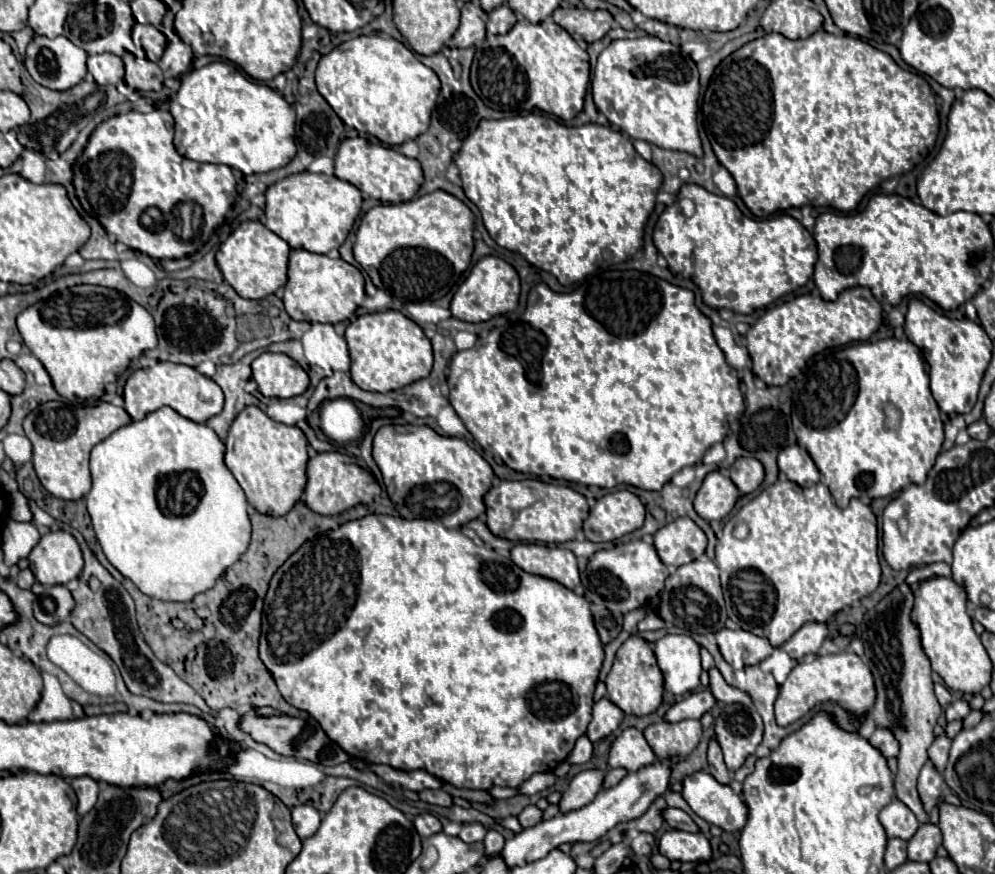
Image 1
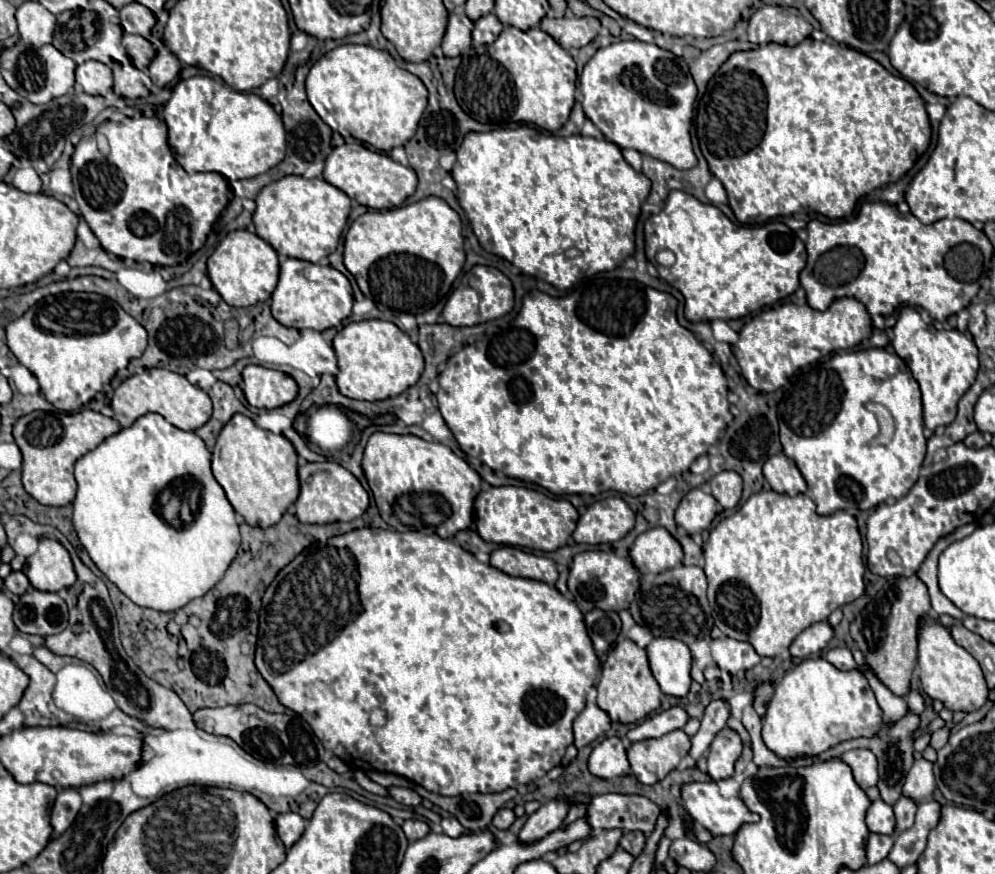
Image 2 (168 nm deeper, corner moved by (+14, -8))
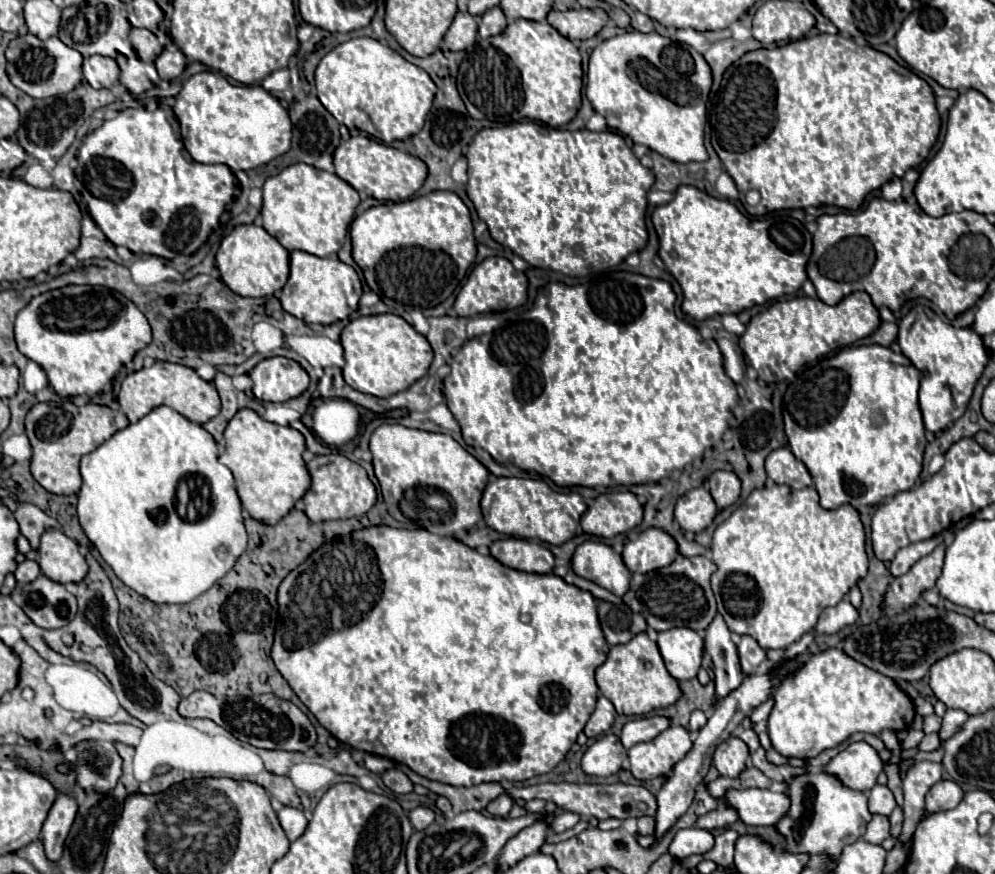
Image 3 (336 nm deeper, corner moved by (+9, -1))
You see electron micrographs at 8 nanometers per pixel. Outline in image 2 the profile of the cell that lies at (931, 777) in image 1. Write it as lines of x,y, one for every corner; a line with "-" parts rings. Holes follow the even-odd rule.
901,795
899,801
893,805
893,811
895,811
895,819
897,819
897,831
895,833
901,833
905,829
909,829
913,823
915,823
915,813
917,813
917,801
907,797
907,795

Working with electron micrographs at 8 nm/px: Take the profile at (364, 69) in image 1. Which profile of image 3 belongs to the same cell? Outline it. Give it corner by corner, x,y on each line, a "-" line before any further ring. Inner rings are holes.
352,38
340,46
336,46
332,52
328,52
322,62
316,68
316,90
318,90
318,100
322,102
322,94
328,92
340,92
340,100
344,108
350,112
354,118
354,126
358,130
368,132
376,140
382,140
386,144
394,140
406,140
414,134
418,134
424,126
426,114
432,108
432,100
436,94
436,84
432,78
418,66
406,62
396,50
380,44
374,38

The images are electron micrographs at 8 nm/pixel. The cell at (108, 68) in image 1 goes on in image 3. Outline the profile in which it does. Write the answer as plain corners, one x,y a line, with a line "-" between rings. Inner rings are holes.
90,56
82,64
84,78
92,88
112,88
112,84
120,76
120,68
116,60
106,56

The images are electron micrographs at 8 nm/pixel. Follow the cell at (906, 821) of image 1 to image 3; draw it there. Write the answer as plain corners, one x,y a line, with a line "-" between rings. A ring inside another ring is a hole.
876,784
870,794
868,794
868,810
872,814
884,814
884,816
890,816
890,812
896,808
896,802
894,802
894,796
890,792
888,786
882,786
882,784

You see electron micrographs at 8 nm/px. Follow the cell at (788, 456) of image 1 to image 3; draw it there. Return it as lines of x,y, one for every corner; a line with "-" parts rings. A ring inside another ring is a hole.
778,448
768,454
766,474
776,484
802,484
802,486
812,484
808,468
788,448

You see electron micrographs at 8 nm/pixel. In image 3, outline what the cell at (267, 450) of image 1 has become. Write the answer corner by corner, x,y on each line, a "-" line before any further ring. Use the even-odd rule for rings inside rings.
242,408
228,422
224,442
226,448
220,456
220,462
226,464
234,474
242,506
254,520
278,524
310,488
310,474
302,460
306,450
304,436
290,426
272,424
254,410

